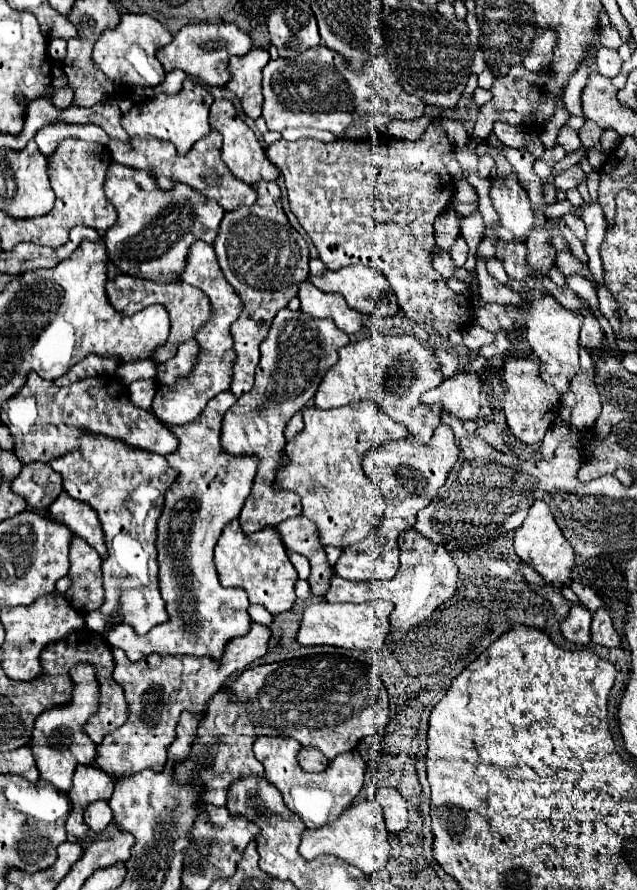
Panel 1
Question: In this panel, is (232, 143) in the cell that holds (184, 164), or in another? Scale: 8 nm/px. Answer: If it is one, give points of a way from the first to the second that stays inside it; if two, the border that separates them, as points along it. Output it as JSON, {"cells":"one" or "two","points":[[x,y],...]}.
{"cells":"two","points":[[212,128],[219,131],[223,136],[220,156],[232,174]]}

